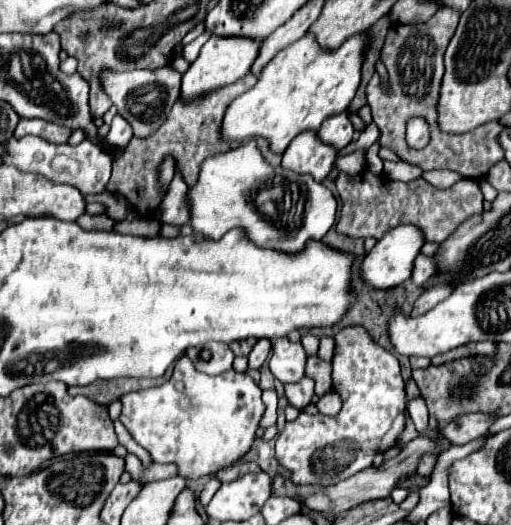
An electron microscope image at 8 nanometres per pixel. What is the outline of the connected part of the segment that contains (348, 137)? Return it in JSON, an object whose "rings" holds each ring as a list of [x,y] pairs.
{"rings":[[[348,111],[328,117],[328,119],[320,125],[318,135],[320,135],[320,139],[322,139],[324,143],[336,147],[338,151],[344,149],[344,147],[352,141],[352,135],[354,135],[354,127],[352,127],[352,123],[350,123],[350,119],[348,119]]]}

